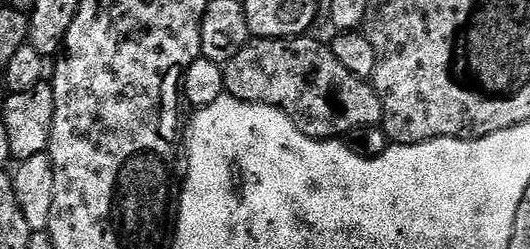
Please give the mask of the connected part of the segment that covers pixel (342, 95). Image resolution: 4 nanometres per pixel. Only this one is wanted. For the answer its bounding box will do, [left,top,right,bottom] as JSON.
[224,37,382,140]

